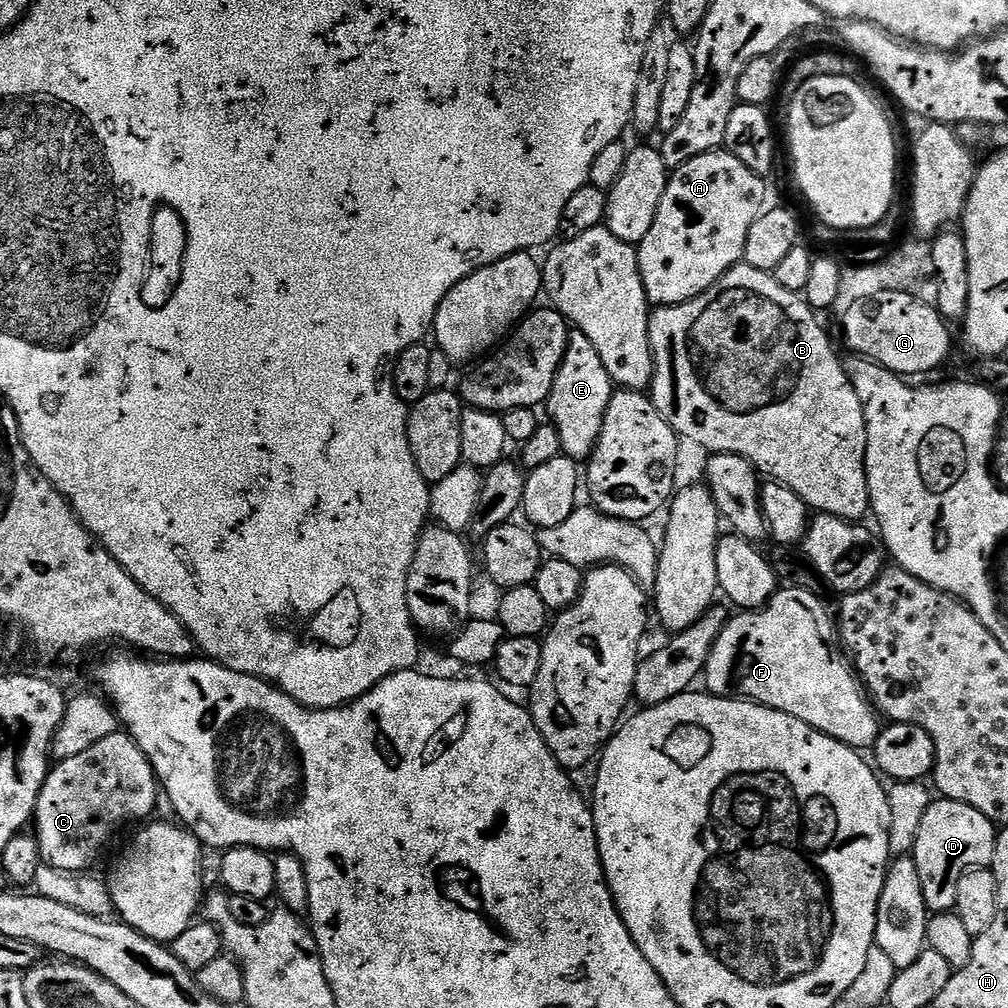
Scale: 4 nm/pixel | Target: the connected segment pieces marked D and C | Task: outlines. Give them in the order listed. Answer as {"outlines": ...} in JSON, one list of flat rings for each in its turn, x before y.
{"outlines":[[[943,798,933,799,926,814,922,814,922,826,918,826,914,849,914,859,929,913,955,909,958,882,962,874,972,868,992,867,997,835,997,825,974,810,974,806]],[[124,730,110,734,110,738,102,738,102,742,94,742,90,750,82,750,82,754,74,754,74,758,59,761,49,771,36,803,34,835,40,843,43,863,64,872,83,873,91,869,88,867,99,858,100,851,111,842,119,828,151,817,148,815,156,808,156,792,158,796,158,781,151,762,142,754,138,742]]]}

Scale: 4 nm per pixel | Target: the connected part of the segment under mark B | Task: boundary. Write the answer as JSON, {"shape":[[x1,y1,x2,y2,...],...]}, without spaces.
{"shape":[[746,263,735,264,725,276,718,278,710,290,698,294,685,304,675,304,669,308,657,307,648,317,648,333,654,360,654,374,650,385,650,399,653,406,666,418,666,422,676,431,677,436,705,448,705,453,738,454,756,467,757,473,768,480,776,480,782,486,790,486,808,503,809,509,817,513,834,514,843,520,863,521,870,512,868,503,868,471,866,470,866,446,868,445,868,423,864,421,864,407,848,376,845,361,840,361,830,337,824,333,817,313,809,306,803,295,778,286,775,275,763,272]]}

